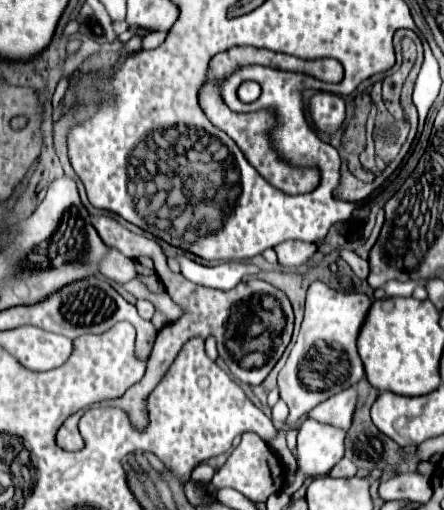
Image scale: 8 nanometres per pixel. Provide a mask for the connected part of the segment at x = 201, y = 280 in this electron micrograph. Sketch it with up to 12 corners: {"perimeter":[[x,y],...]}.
{"perimeter":[[178,256],[182,276],[194,284],[230,290],[246,262],[202,266]]}

